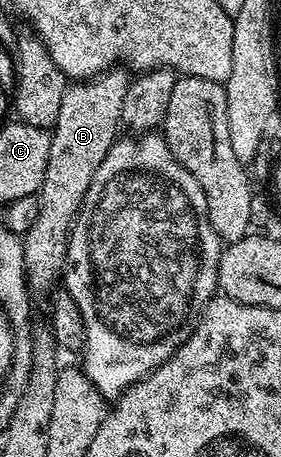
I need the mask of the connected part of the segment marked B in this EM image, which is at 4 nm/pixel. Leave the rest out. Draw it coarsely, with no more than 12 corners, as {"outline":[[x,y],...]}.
{"outline":[[131,80],[66,88],[40,213],[22,239],[26,284],[53,292],[88,185],[123,126]]}

